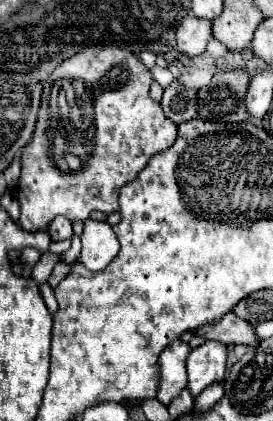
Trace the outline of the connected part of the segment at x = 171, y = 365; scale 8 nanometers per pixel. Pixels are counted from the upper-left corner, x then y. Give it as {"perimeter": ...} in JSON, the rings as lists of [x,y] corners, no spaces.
{"perimeter":[[[174,339],[160,355],[160,387],[158,401],[170,405],[170,401],[182,393],[186,387],[186,357],[190,355],[190,345],[182,339]]]}

